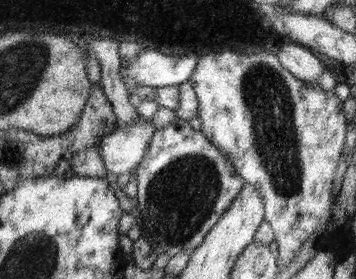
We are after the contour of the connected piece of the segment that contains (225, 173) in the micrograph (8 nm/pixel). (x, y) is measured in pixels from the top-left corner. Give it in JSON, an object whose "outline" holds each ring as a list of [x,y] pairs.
{"outline":[[[179,117],[152,133],[146,154],[133,173],[136,174],[138,184],[138,195],[133,202],[140,208],[142,226],[152,236],[152,240],[172,257],[184,251],[191,254],[202,244],[208,231],[212,230],[230,204],[234,203],[244,184],[222,151],[202,131],[194,130],[188,121]]]}

